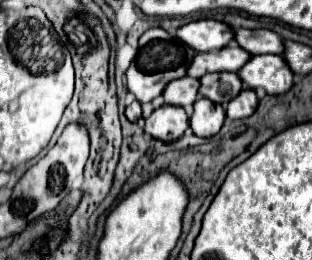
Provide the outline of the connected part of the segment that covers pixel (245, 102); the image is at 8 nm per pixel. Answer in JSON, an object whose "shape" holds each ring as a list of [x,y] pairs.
{"shape":[[[242,88],[242,92],[232,98],[228,102],[228,108],[226,108],[226,116],[232,118],[232,120],[238,120],[238,118],[248,118],[258,106],[258,98],[256,98],[256,92],[250,90],[250,88]]]}

